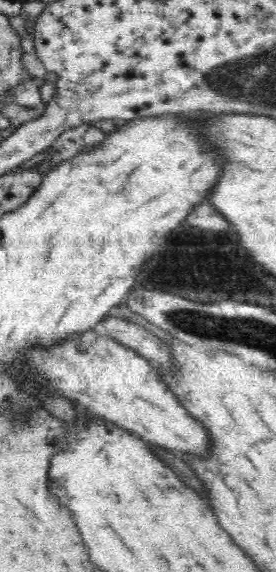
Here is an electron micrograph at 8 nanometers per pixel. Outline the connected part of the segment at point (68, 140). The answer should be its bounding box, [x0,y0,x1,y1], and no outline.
[32,123,106,178]

